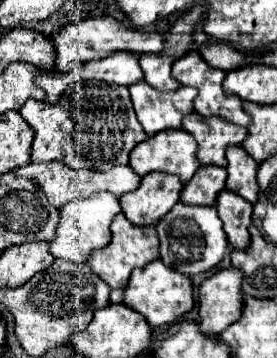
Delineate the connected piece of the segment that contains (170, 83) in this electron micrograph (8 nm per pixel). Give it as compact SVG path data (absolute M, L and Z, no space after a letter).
M166 44L160 53L147 54L147 56L139 58L139 64L143 70L143 80L159 92L173 92L179 88L179 82L173 80L173 76L171 76L173 58L165 56L165 54L171 54L170 46Z

